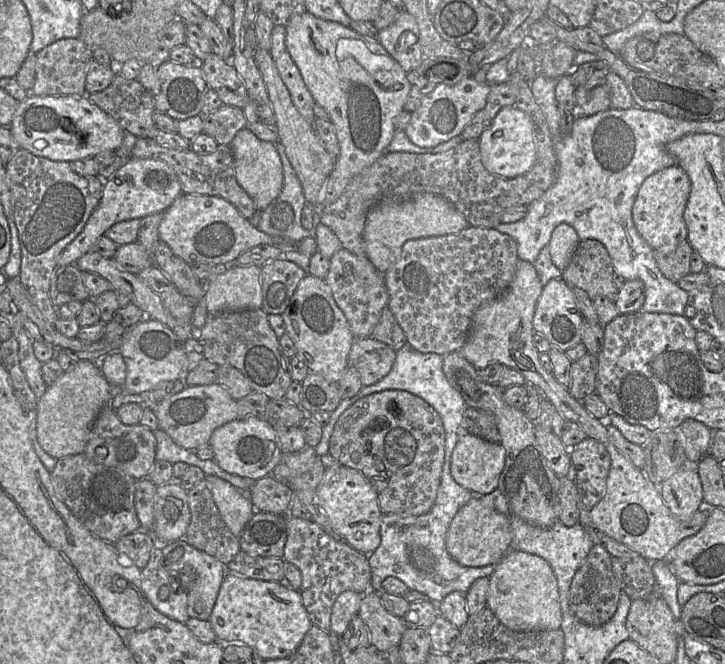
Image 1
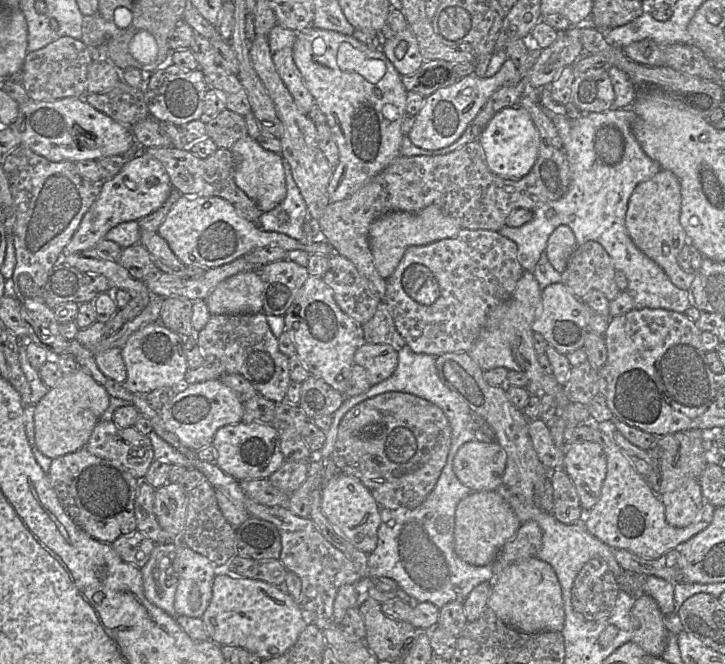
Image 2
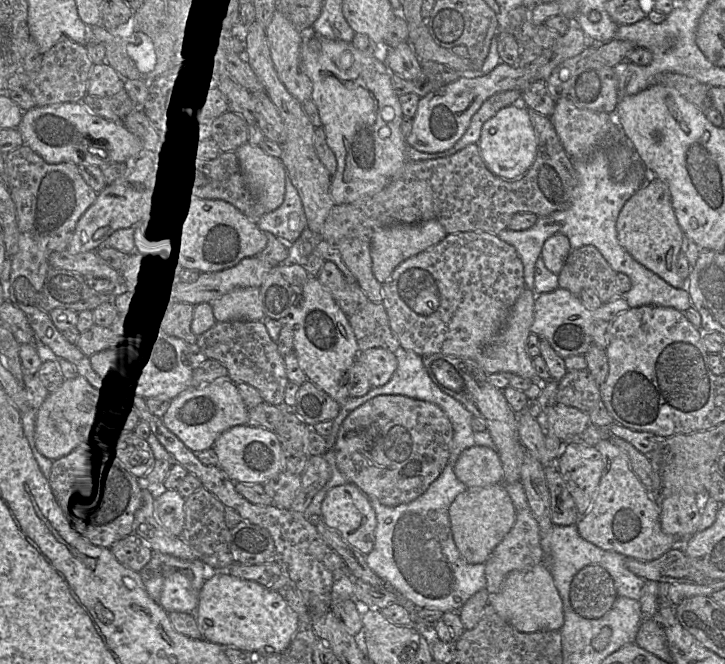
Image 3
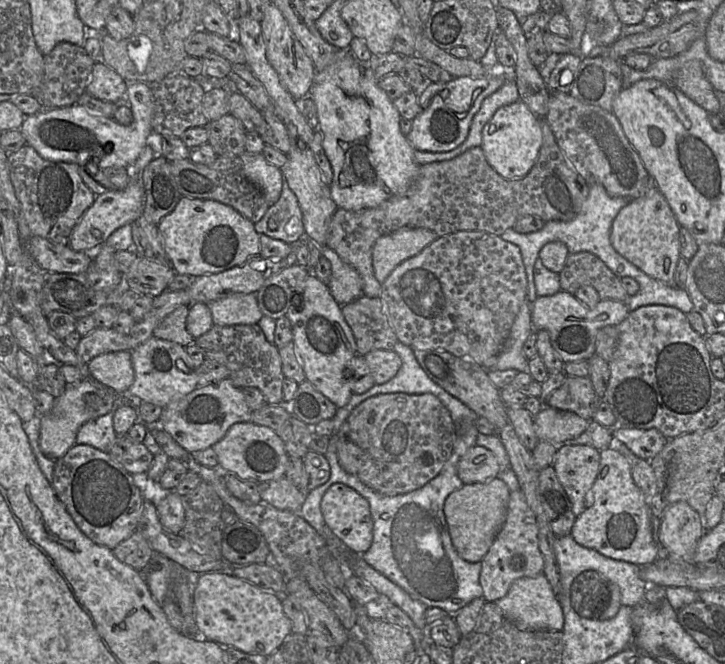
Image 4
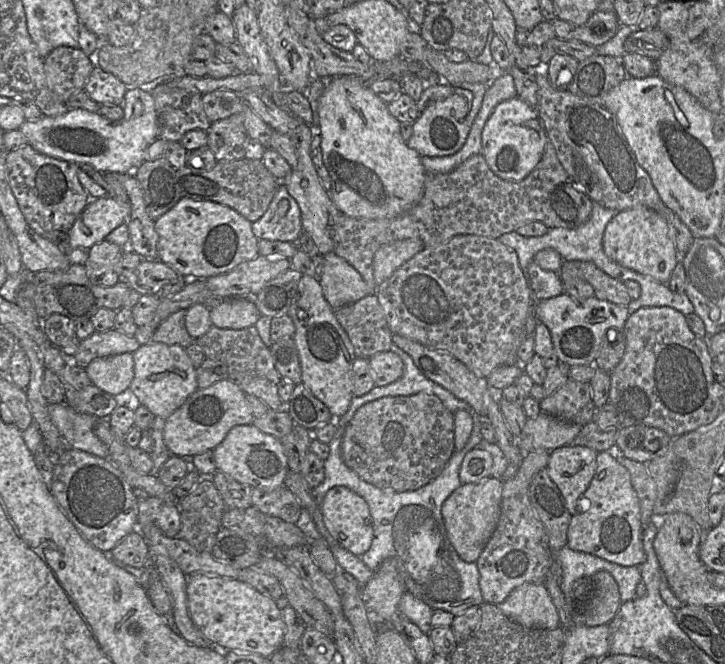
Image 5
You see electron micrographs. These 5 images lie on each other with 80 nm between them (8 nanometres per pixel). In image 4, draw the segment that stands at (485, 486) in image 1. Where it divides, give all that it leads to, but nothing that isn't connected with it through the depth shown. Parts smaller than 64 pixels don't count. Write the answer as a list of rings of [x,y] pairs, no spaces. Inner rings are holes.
[[[482,446],[470,447],[457,465],[457,475],[464,484],[485,483],[499,474],[496,456]]]

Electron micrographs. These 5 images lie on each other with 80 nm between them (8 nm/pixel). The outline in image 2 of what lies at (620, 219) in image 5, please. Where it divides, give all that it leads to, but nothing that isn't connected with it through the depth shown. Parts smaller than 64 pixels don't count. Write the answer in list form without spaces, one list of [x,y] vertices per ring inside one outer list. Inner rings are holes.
[[[661,170],[651,179],[637,186],[631,196],[626,213],[626,228],[636,247],[656,262],[671,282],[682,290],[689,290],[696,272],[683,271],[677,257],[688,242],[680,224],[681,186],[678,178],[670,171]]]

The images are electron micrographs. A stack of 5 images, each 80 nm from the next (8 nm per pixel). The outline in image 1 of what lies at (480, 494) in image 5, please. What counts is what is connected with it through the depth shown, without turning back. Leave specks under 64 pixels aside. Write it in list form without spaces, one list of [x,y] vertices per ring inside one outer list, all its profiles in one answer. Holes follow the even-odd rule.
[[[489,494],[474,495],[452,519],[445,536],[445,548],[450,557],[462,566],[495,566],[510,550],[512,538],[509,518],[495,509]]]

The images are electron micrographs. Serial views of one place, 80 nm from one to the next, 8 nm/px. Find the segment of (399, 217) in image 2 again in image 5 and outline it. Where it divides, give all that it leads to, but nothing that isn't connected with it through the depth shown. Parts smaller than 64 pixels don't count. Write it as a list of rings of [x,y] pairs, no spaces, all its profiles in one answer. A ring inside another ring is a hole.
[[[419,238],[397,240],[381,246],[373,259],[374,279],[377,285],[424,248]]]

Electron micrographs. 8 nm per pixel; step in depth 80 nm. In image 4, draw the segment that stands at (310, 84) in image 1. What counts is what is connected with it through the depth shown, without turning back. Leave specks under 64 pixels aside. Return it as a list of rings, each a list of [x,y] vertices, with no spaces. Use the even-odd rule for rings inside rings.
[[[350,53],[325,69],[316,71],[308,95],[315,103],[318,128],[323,133],[323,148],[333,169],[331,197],[339,208],[345,210],[357,211],[378,207],[391,197],[405,193],[418,174],[415,149],[400,130],[402,118],[378,82],[370,68],[370,60],[360,61]]]

